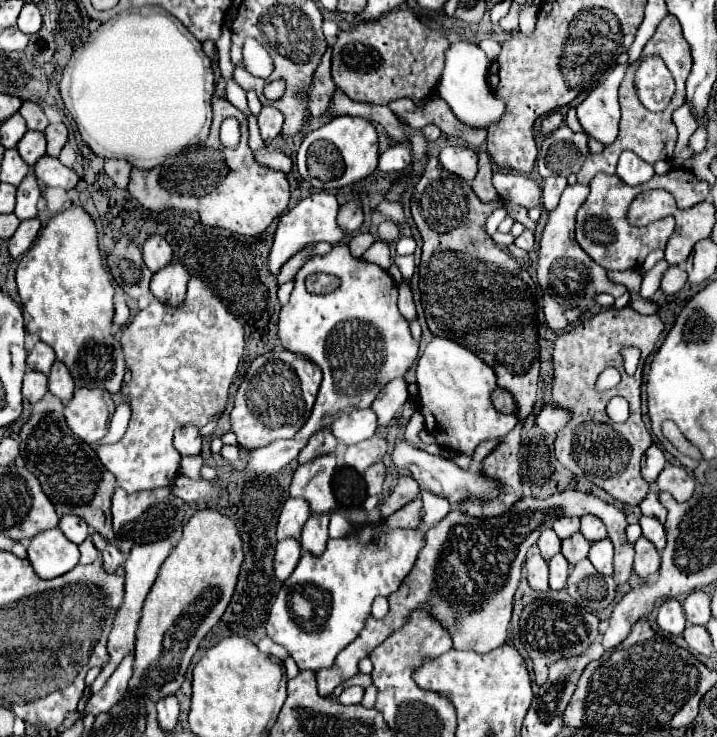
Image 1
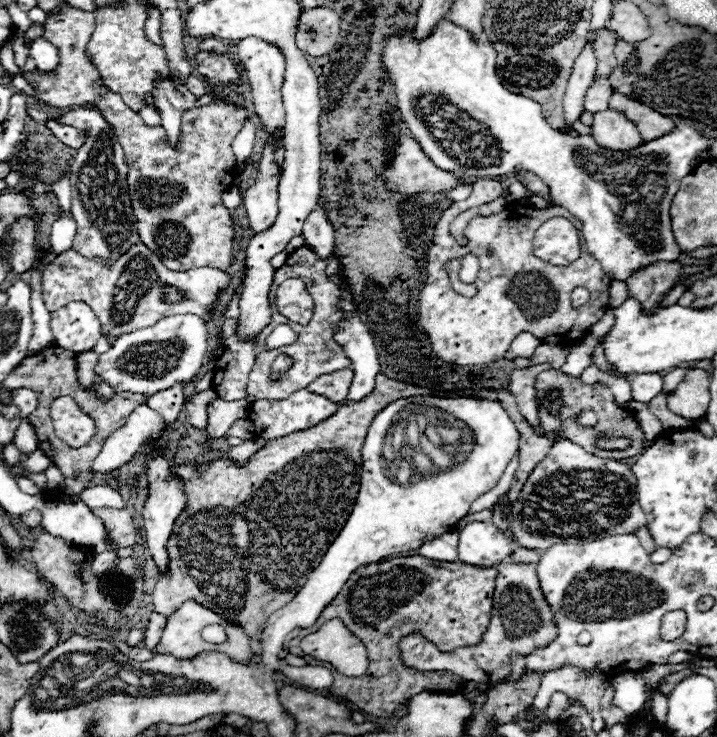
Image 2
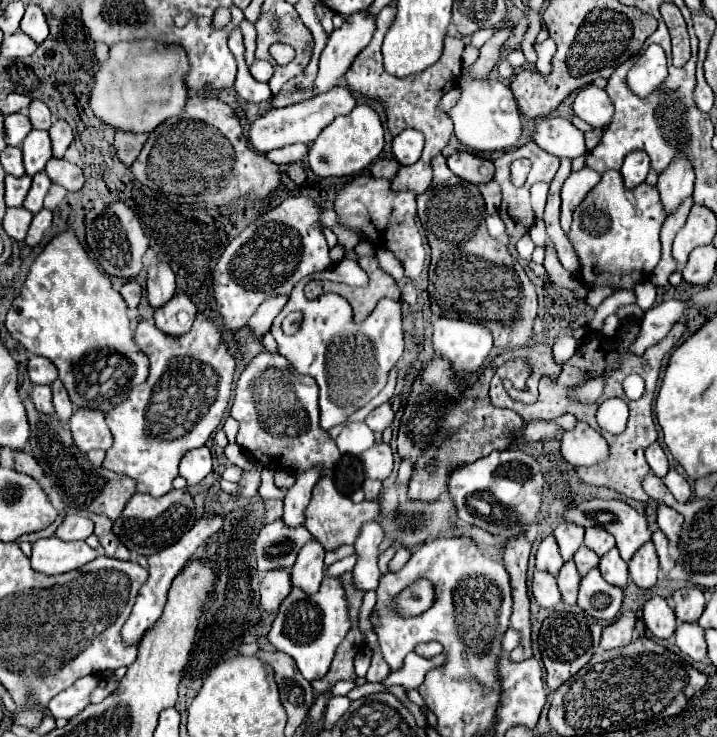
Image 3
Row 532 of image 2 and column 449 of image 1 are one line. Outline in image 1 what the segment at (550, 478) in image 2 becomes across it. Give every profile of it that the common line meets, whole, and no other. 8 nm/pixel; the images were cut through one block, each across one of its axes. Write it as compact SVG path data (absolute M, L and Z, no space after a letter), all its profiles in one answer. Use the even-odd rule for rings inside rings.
M566 490L554 494L546 500L538 500L532 496L522 498L516 502L508 514L490 520L478 520L464 512L450 512L444 520L436 526L428 528L424 534L424 546L418 554L418 560L404 578L402 586L390 594L390 610L384 618L368 616L364 630L344 648L332 668L324 668L316 672L318 688L322 696L330 696L332 690L358 674L358 662L384 642L386 636L396 632L408 622L412 610L420 604L430 604L432 614L446 624L456 650L474 650L474 652L490 652L506 642L508 624L512 616L512 598L520 582L520 568L526 560L526 552L530 546L536 544L536 530L540 532L542 524L546 528L560 516L598 516L606 528L608 538L616 548L614 556L614 580L624 584L632 574L632 560L634 560L634 544L626 540L626 514L616 506L578 490ZM500 592L500 594L496 594Z

